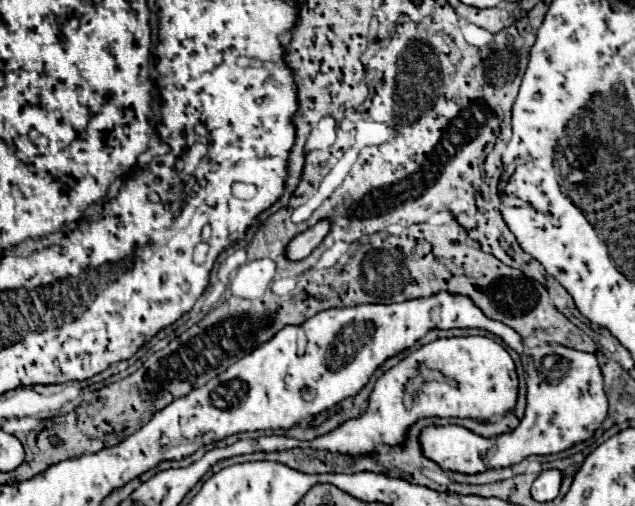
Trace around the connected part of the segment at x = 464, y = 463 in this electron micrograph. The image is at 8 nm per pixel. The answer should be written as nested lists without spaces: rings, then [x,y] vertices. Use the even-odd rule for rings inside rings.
[[[545,344],[539,348],[527,348],[525,382],[527,382],[527,408],[517,430],[495,436],[495,438],[481,438],[461,426],[425,426],[419,434],[423,456],[437,462],[443,470],[461,472],[461,474],[479,474],[491,468],[507,468],[507,466],[519,464],[523,458],[531,454],[563,452],[577,442],[589,440],[607,417],[607,396],[603,374],[601,374],[597,356],[589,352],[579,352],[561,344]]]

